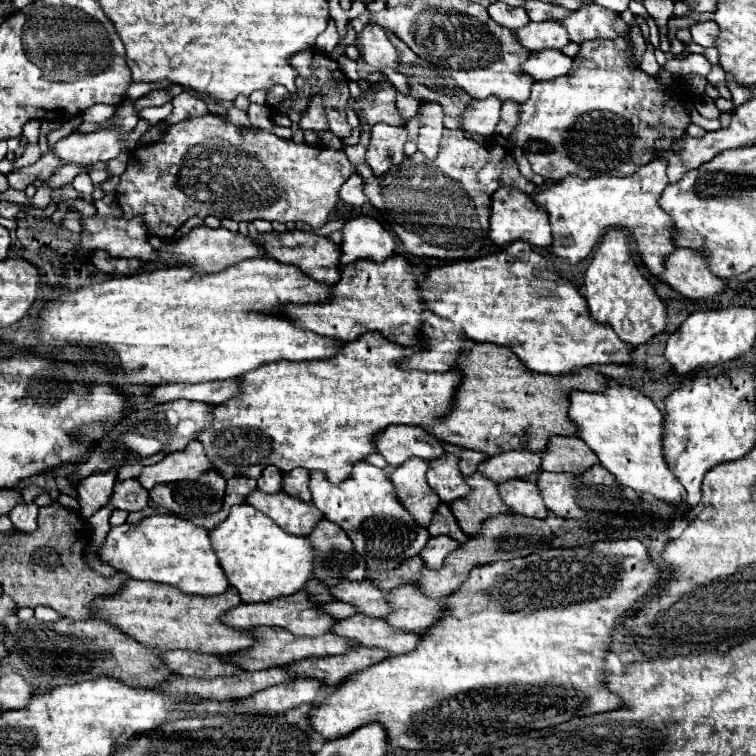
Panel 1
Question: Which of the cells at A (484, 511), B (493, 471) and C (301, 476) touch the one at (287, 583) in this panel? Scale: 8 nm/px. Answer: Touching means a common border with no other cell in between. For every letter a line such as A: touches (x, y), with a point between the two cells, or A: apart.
A: apart
B: apart
C: apart

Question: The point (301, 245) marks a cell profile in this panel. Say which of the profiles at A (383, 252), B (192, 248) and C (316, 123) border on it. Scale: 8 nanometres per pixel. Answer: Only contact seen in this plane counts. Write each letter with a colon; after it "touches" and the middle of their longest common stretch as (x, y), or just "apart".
A: touches (341, 253)
B: touches (262, 246)
C: apart

